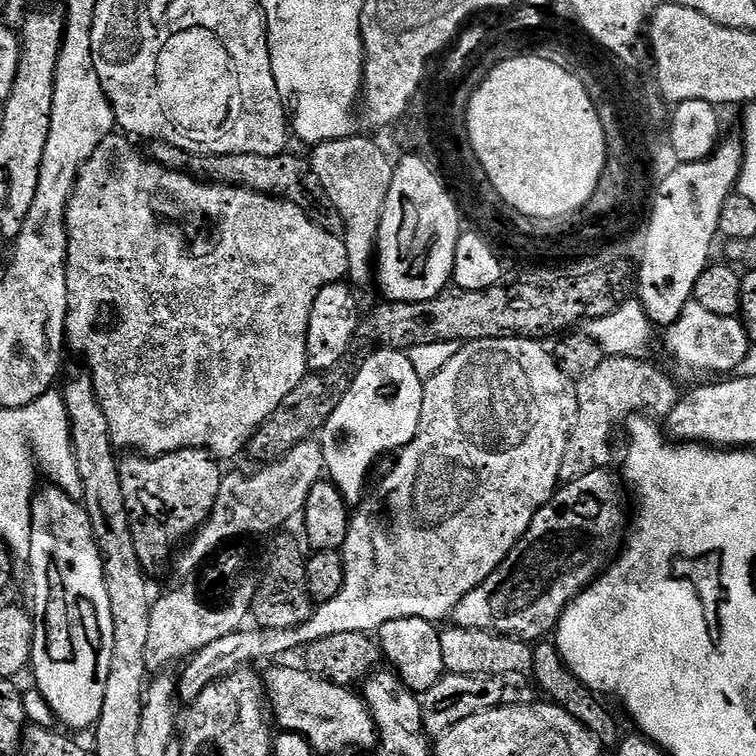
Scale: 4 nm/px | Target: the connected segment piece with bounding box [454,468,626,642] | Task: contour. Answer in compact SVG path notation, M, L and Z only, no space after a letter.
M599 468L557 487L508 557L458 602L455 627L519 636L529 642L543 641L547 632L555 633L568 605L625 547L626 520L624 524L624 508L619 504L622 484L610 473L608 468Z

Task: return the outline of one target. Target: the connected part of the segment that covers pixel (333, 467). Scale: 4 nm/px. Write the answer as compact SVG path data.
M377 347L360 364L356 376L351 377L348 385L346 398L338 402L334 414L324 423L322 435L319 437L320 444L324 448L324 466L336 489L344 495L349 502L361 499L360 491L368 480L368 471L372 463L379 458L383 452L395 453L405 448L416 436L416 431L422 418L422 398L424 397L424 380L418 369L412 365L412 360L407 351L394 348Z

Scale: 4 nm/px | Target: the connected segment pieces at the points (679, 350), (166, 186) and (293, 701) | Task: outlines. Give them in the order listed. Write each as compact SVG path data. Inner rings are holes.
M689 302L682 310L678 322L667 325L666 332L668 348L672 351L673 358L688 368L697 368L700 372L731 373L739 369L742 358L746 358L750 347L748 330L737 317L710 314L706 306L698 306L695 302Z
M113 134L108 137L96 149L94 154L82 166L82 170L76 179L76 185L72 191L72 196L68 200L68 257L66 258L66 286L68 287L68 317L66 318L66 344L69 349L84 355L84 360L88 363L87 371L92 378L92 385L96 388L96 394L100 397L100 405L108 419L108 432L112 435L113 445L117 449L127 450L132 454L141 456L165 456L171 452L177 452L183 448L207 448L213 456L221 461L232 460L241 451L247 449L248 443L252 441L252 435L257 428L261 428L266 421L272 417L274 410L282 406L282 398L302 382L304 376L309 375L308 366L308 327L310 326L310 310L314 310L314 298L326 286L339 284L347 277L348 259L346 258L346 246L343 239L337 233L327 232L322 226L318 226L311 218L306 215L294 202L286 202L279 196L267 196L261 192L255 192L249 188L235 188L229 184L213 184L197 178L187 171L174 168L164 168L157 164L155 160L144 156L132 144L133 141L124 134Z
M272 668L263 673L270 716L283 731L308 739L317 753L344 752L348 747L373 748L378 744L376 723L370 710L351 687L331 684L300 668Z

